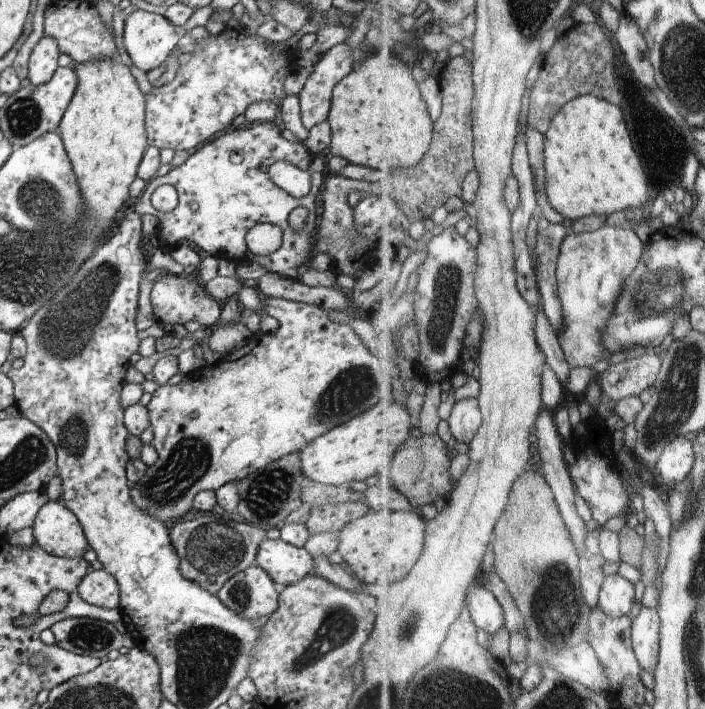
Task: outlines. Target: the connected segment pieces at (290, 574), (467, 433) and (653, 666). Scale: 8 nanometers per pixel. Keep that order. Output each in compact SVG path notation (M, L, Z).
M281 538L262 540L255 558L276 584L287 586L314 572L314 559L305 547L296 547Z
M468 397L456 402L448 421L456 440L470 445L485 423L481 400Z
M646 607L634 624L634 646L641 664L648 672L656 672L662 652L662 615L658 608Z

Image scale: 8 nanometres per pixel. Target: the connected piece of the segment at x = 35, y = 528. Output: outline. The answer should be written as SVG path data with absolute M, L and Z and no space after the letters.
M61 501L44 504L31 528L35 543L49 554L74 559L90 549L78 518Z

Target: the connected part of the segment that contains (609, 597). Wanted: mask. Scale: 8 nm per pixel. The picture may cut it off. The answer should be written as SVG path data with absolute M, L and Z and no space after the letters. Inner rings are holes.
M622 574L608 575L602 590L600 606L608 616L615 619L628 616L638 602L636 588L638 586Z

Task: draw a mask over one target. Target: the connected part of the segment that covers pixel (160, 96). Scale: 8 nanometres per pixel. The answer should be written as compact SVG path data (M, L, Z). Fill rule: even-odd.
M237 23L228 25L221 33L217 35L213 35L212 33L208 33L208 36L204 38L204 40L199 40L198 42L194 42L194 40L189 40L194 44L194 52L192 52L192 56L190 56L190 60L186 62L186 64L180 65L176 72L176 78L172 80L172 82L168 82L168 84L164 84L164 86L160 86L160 88L153 88L151 92L145 96L145 130L147 133L147 142L149 147L158 148L160 151L162 149L170 149L173 151L184 150L184 152L192 152L195 150L198 144L204 144L206 140L210 140L212 136L216 136L219 134L218 132L223 132L225 130L231 129L232 120L236 118L236 116L240 116L240 114L244 114L246 109L250 106L250 104L254 104L254 102L260 102L260 100L270 100L270 102L275 102L279 107L282 104L284 98L286 98L287 94L284 92L285 81L289 76L290 67L288 66L288 61L281 54L278 54L278 48L274 48L272 44L268 43L268 41L258 37L256 34L252 35L250 31L245 29L242 26L237 25Z

